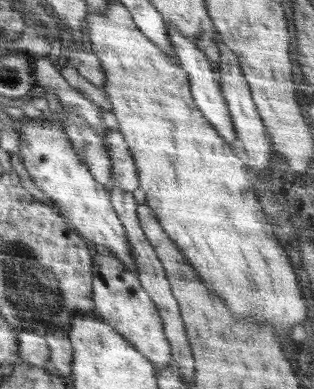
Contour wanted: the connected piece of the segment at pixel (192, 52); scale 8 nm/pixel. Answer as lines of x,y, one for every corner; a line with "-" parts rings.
169,26
169,37
170,40
172,40
174,52
176,52
175,58
188,75
190,92
196,103
196,107
210,120
210,124
216,128
218,134
220,134
226,142
237,143
238,145
237,132
234,128
234,123
232,123
232,117
230,117
228,105
226,105
226,99
224,99
224,95
222,95
222,91
220,91
221,85
213,73
213,66
210,64
210,61
200,52
200,48
196,48
188,38
184,38
184,36
182,36
178,30
174,30
172,26

